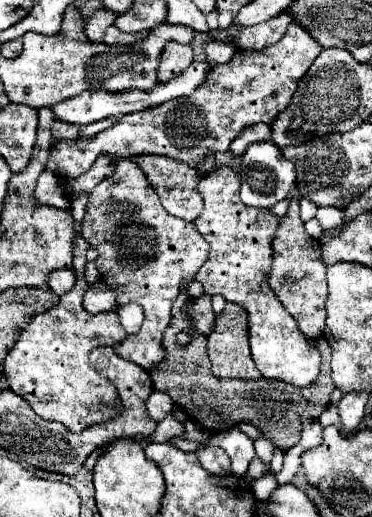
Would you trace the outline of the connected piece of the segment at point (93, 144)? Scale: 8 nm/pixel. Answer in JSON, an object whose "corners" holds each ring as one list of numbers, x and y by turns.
{"corners":[[292,22,280,42,262,50,238,50,228,64,212,66,204,84,188,98,174,98,160,106,126,114,118,124,90,140,58,142,50,150,45,169,78,178,90,170,100,154,116,154,128,160,140,154,162,154,198,166,208,154,226,152,240,130,260,122,272,124,290,104,300,78,320,52,320,44,302,26]]}

